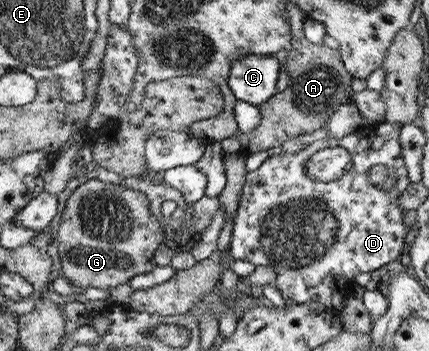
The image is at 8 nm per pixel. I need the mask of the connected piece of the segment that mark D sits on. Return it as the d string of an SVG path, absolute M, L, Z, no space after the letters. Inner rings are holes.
M380 122L354 131L342 139L328 137L308 144L303 150L293 154L280 152L264 160L254 171L249 171L241 191L241 201L233 221L232 237L229 252L236 259L250 261L258 266L270 266L277 272L274 286L282 293L287 302L304 304L312 301L332 306L336 311L342 309L347 301L347 293L351 290L354 277L358 273L372 273L382 269L382 265L390 264L400 257L400 251L406 243L408 227L404 223L404 211L398 205L399 197L411 182L401 154L399 123ZM340 146L346 148L353 157L353 167L340 179L322 183L311 179L305 173L307 161L324 148ZM372 165L388 165L398 169L398 185L384 193L372 187L366 179L366 171Z

